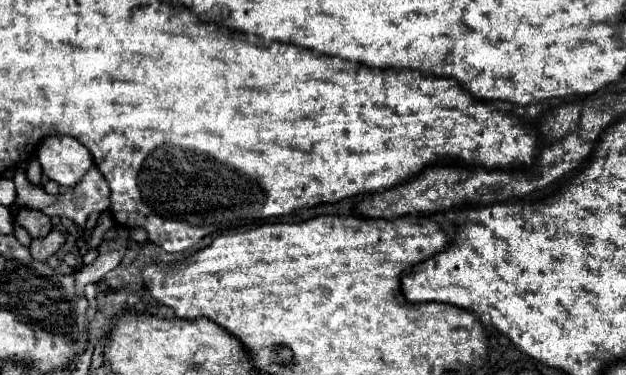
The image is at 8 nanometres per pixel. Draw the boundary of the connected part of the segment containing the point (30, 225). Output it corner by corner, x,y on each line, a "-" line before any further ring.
20,209
16,215
16,225
20,225
22,229
28,231
28,235
32,239
42,239
48,235
50,231
50,219
46,215
42,215
40,211
28,211
28,209

